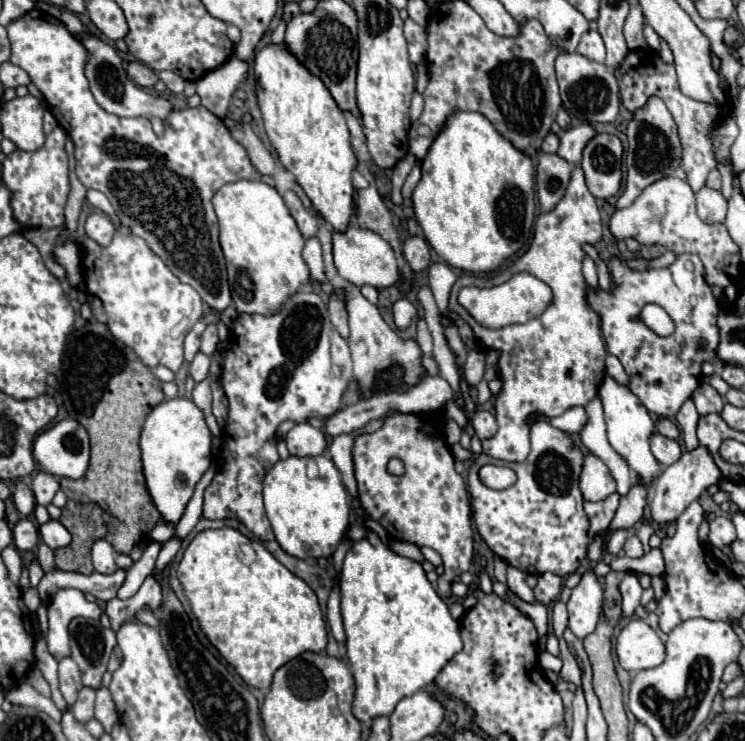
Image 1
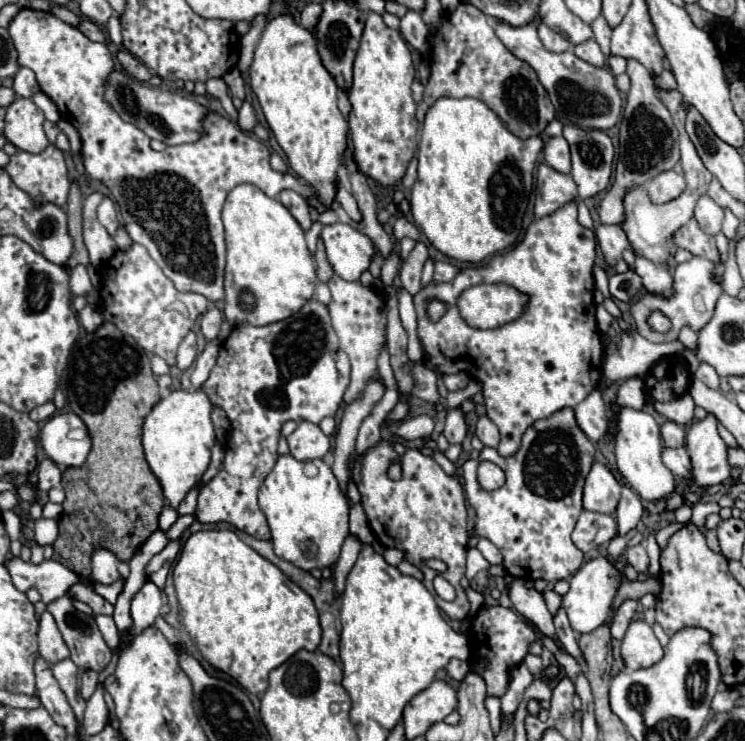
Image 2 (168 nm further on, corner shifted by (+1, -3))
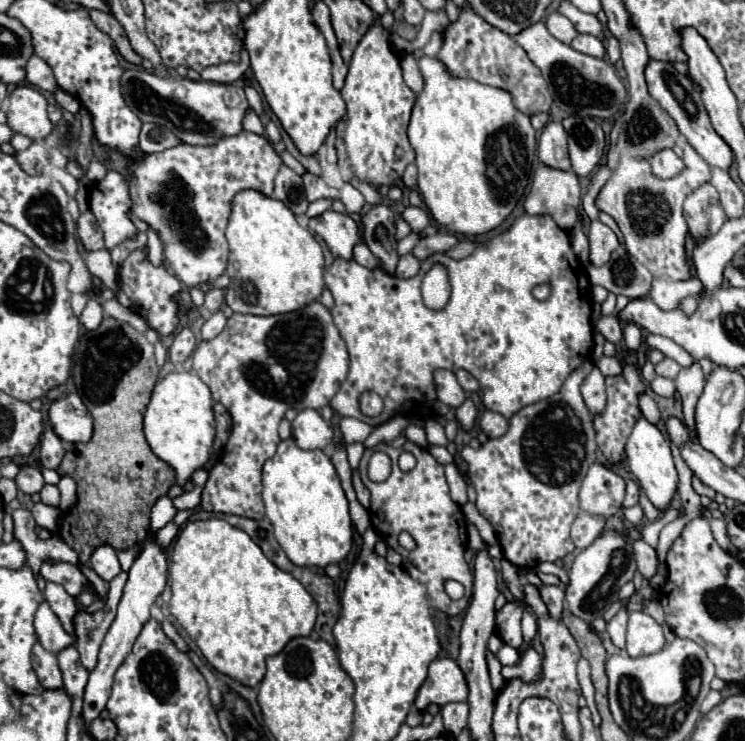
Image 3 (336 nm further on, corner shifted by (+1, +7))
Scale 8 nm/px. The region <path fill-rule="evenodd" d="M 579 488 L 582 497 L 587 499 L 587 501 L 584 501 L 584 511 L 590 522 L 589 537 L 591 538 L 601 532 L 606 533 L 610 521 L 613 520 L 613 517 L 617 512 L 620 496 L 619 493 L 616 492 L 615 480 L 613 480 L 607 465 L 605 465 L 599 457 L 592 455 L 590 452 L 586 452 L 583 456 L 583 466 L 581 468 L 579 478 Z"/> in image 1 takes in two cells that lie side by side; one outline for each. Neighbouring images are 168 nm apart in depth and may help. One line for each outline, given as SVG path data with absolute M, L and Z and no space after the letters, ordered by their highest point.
M586 452L583 456L583 466L579 478L579 488L582 497L587 501L601 501L616 493L615 480L607 465L599 457Z
M613 493L602 499L601 501L584 501L584 511L590 522L589 537L597 535L597 533L604 532L608 529L610 521L613 520L617 508L619 506L619 493Z

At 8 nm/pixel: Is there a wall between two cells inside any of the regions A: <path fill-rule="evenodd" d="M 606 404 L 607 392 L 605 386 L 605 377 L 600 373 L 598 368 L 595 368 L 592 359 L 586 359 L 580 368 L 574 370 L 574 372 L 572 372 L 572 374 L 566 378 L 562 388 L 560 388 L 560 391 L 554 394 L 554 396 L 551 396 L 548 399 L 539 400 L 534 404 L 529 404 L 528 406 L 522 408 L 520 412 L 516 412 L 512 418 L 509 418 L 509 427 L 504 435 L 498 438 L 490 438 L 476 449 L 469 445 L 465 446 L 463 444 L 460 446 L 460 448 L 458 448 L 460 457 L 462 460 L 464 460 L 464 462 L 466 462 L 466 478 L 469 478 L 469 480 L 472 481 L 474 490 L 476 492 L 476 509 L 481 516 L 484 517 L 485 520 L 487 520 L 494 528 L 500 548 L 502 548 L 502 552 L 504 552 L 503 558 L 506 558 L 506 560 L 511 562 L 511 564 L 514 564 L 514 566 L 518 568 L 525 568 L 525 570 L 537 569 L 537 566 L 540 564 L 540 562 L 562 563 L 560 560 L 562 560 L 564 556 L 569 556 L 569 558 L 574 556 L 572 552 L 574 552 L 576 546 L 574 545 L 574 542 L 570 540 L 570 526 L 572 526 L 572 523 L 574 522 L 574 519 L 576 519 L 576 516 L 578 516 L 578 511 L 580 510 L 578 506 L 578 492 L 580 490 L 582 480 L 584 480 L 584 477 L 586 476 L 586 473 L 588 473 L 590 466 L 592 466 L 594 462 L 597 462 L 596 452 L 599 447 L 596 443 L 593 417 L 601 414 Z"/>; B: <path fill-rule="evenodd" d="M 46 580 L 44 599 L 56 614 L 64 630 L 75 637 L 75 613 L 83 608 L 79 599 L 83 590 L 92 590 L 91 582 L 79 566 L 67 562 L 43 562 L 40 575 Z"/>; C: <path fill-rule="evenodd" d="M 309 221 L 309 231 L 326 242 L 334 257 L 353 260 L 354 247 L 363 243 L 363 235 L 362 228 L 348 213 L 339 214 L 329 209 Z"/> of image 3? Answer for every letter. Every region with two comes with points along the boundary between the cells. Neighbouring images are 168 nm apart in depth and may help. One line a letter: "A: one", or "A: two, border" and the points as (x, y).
A: two, border (594, 368), (583, 378), (580, 384), (580, 395), (583, 404), (593, 416)
B: two, border (47, 582), (59, 583), (71, 595), (79, 598)
C: one

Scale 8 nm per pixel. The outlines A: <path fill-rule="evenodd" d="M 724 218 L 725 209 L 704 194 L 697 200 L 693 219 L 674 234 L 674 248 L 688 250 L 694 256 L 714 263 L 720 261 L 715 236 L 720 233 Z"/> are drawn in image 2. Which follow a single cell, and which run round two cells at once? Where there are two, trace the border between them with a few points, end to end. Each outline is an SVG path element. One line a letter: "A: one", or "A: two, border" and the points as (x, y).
A: two, border (694, 218), (697, 225), (705, 233), (714, 237)

